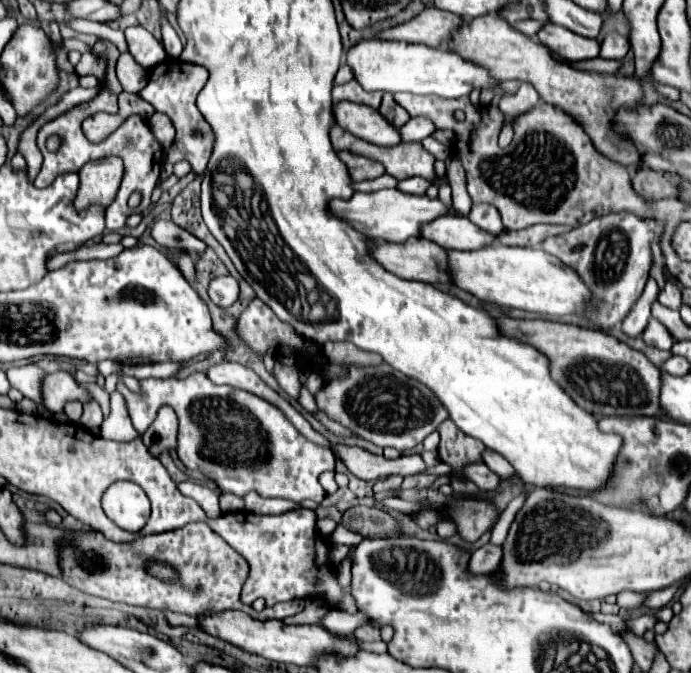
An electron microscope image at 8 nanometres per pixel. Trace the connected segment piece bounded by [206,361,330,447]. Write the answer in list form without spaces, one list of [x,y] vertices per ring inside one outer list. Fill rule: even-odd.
[[[222,361],[218,365],[212,365],[206,373],[208,373],[208,379],[212,379],[216,385],[228,383],[228,385],[232,385],[236,389],[244,389],[244,391],[250,391],[254,395],[262,395],[266,401],[270,401],[272,405],[276,405],[278,409],[282,409],[284,415],[296,425],[296,429],[304,433],[304,437],[308,437],[310,441],[320,443],[324,447],[330,447],[330,443],[320,433],[316,433],[310,427],[310,423],[284,397],[280,397],[276,391],[272,391],[252,369],[248,369],[248,367],[240,365],[240,363]]]

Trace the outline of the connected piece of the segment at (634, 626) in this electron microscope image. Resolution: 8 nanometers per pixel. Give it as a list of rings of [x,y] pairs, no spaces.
[[[642,615],[636,619],[626,619],[626,629],[636,637],[644,637],[644,633],[654,627],[654,623],[656,623],[654,615]]]

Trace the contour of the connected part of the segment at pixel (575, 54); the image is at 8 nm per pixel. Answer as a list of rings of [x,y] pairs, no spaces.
[[[548,23],[538,33],[538,39],[550,51],[556,51],[562,59],[568,59],[568,61],[584,61],[584,59],[594,59],[600,55],[600,43],[596,39],[580,37],[554,23]]]

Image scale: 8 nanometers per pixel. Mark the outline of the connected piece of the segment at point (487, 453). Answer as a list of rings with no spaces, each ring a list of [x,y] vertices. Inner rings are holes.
[[[484,449],[482,461],[484,461],[494,473],[498,473],[500,477],[510,477],[510,475],[514,475],[512,465],[510,465],[500,453],[496,453],[494,449]]]

